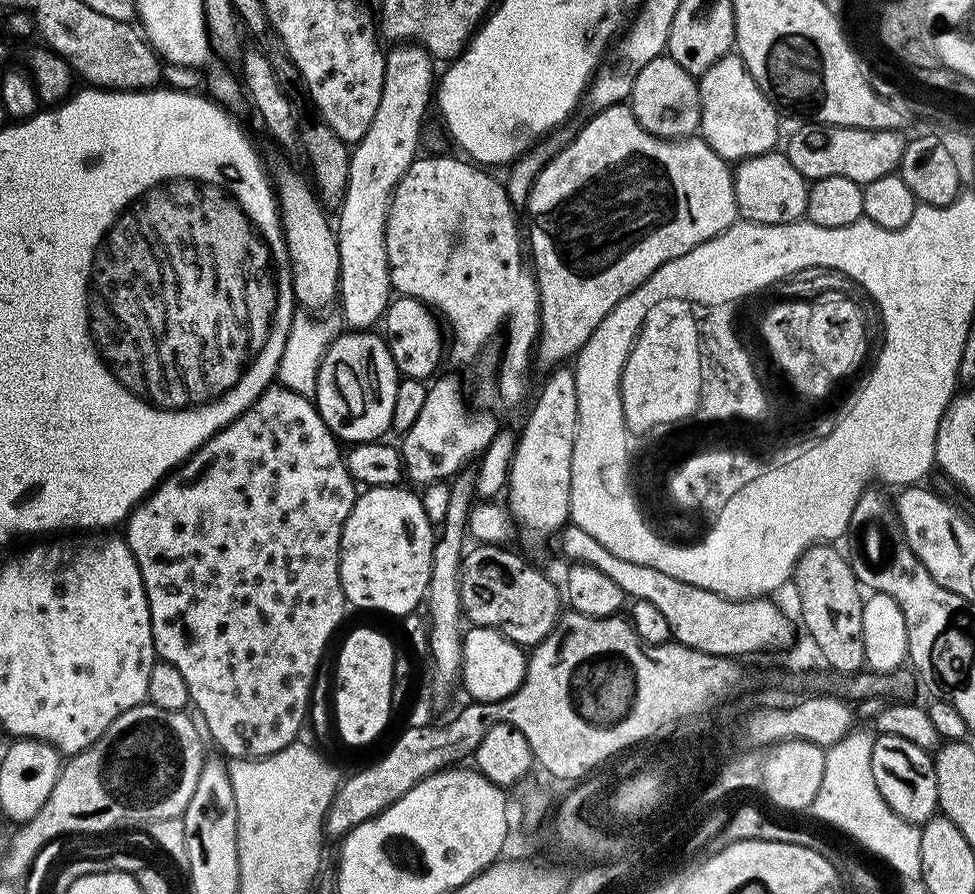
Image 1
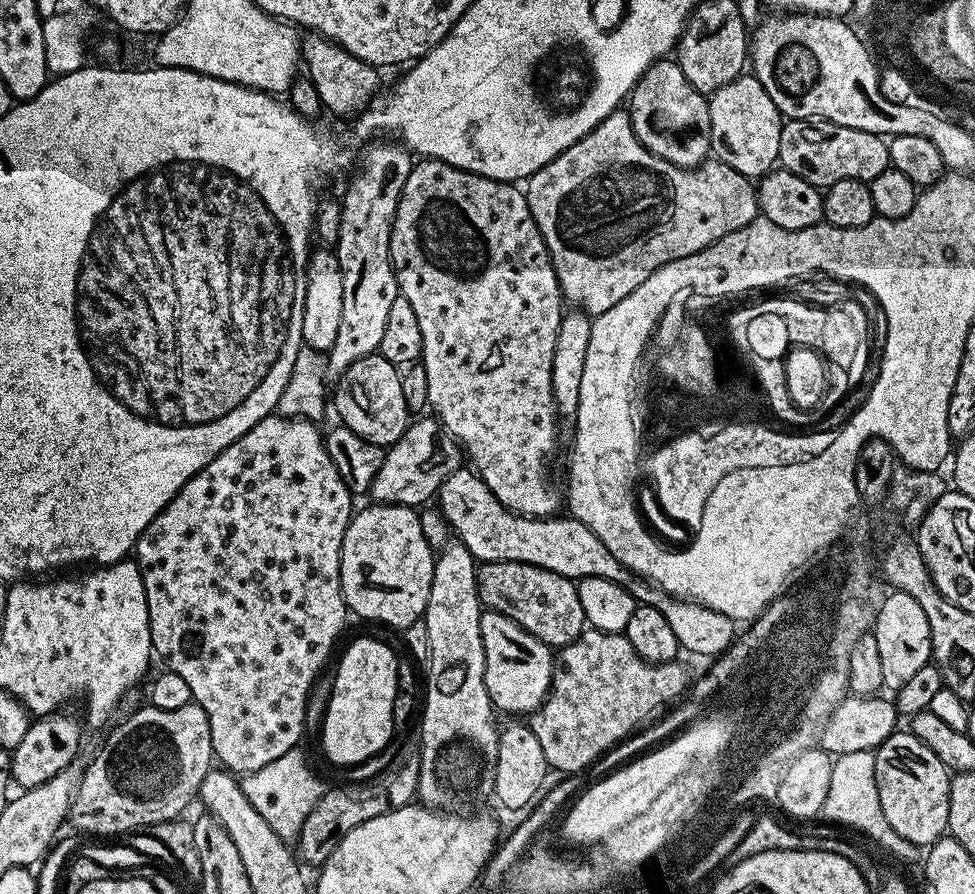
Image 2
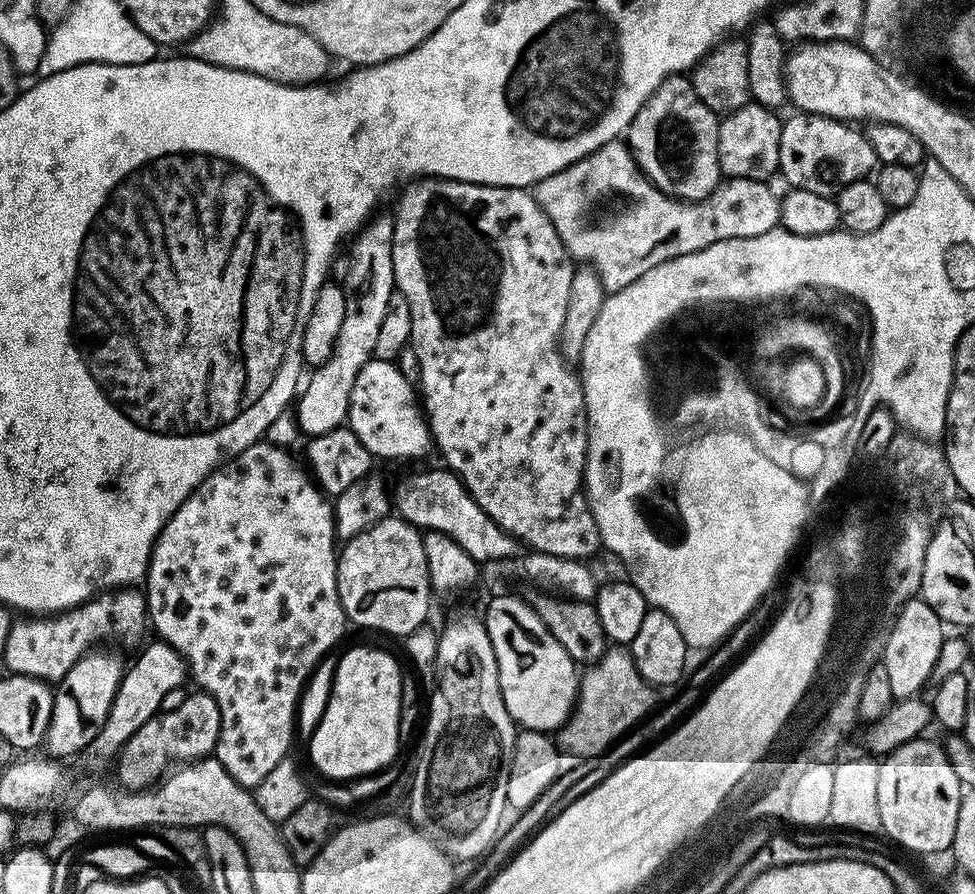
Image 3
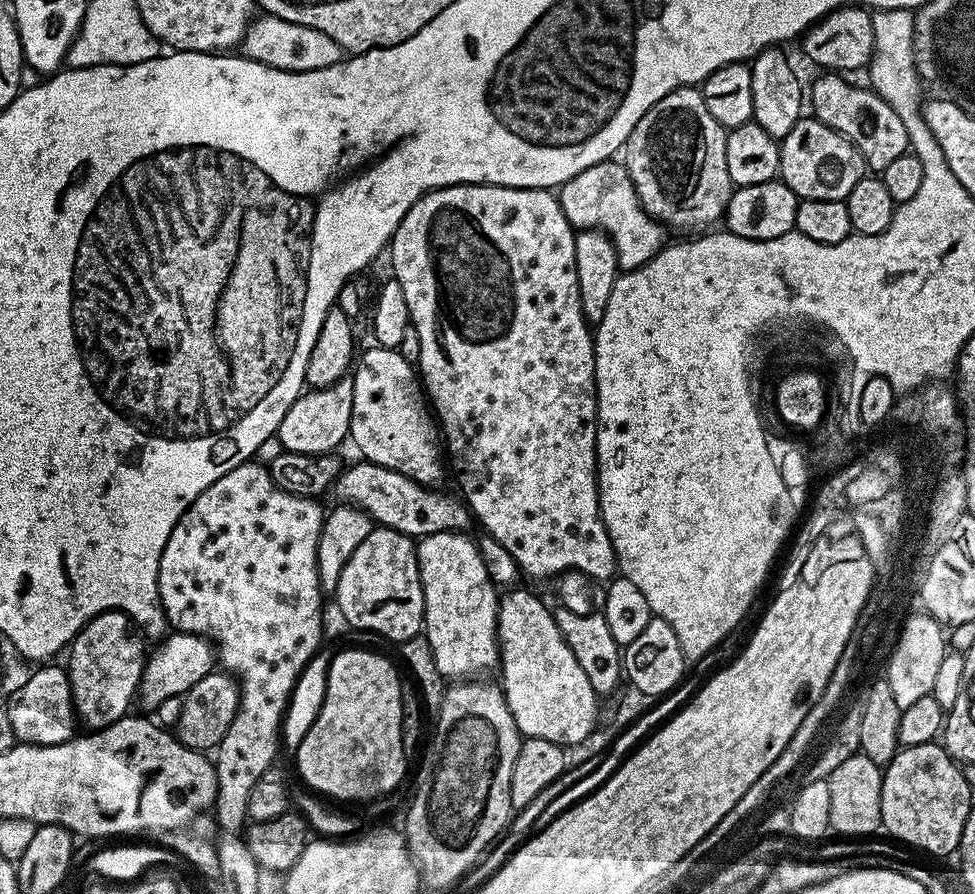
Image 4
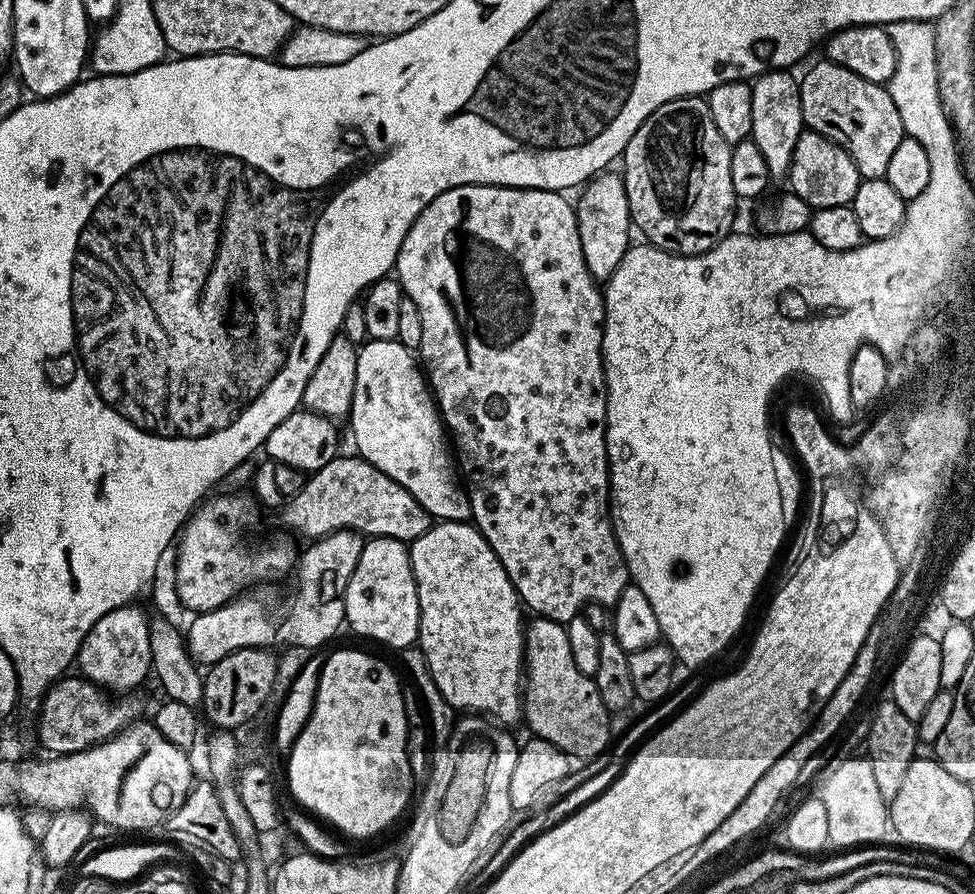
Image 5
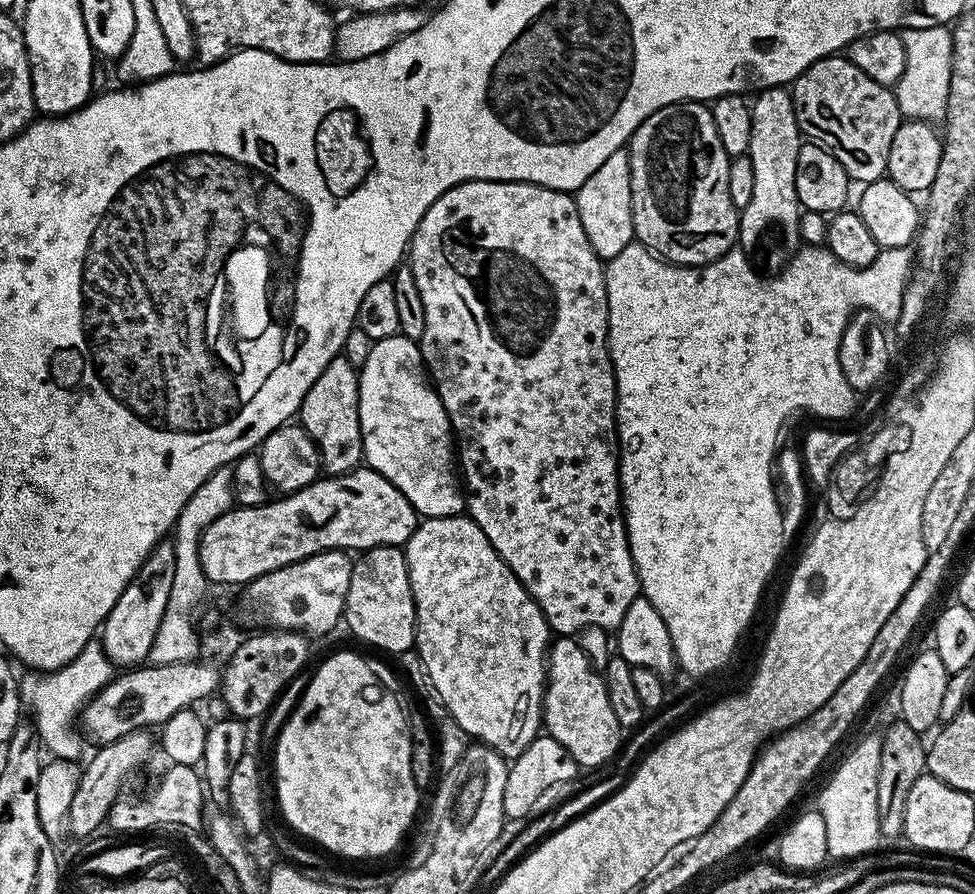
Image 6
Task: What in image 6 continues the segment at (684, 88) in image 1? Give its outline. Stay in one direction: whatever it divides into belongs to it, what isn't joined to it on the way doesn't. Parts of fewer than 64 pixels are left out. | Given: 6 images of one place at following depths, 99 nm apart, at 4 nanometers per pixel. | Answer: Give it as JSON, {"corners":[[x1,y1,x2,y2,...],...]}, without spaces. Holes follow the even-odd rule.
{"corners":[[704,102,671,104,646,118,626,145,630,158,632,230,635,239,669,264,709,264,737,247,740,239,740,212,730,202,729,156,722,150,722,138,714,126,711,107]]}

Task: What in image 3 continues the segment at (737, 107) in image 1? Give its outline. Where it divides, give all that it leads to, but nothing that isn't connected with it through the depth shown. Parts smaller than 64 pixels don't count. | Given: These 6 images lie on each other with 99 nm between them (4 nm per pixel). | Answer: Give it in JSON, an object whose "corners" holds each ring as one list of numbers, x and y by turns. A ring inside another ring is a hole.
{"corners":[[749,102,738,110,727,113,720,120,718,130,718,158,720,171,728,178,750,178,767,181,768,176,776,176,780,159,780,126,781,117,773,109,755,102]]}

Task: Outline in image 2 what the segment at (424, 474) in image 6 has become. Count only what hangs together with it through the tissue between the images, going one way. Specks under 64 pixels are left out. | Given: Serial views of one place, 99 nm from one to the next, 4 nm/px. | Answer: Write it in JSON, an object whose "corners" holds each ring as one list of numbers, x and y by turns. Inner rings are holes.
{"corners":[[379,354,363,356,354,362,335,381,339,423,372,444,387,446,398,442,410,423,410,413,402,399,400,378,397,365,386,362,386,358]]}

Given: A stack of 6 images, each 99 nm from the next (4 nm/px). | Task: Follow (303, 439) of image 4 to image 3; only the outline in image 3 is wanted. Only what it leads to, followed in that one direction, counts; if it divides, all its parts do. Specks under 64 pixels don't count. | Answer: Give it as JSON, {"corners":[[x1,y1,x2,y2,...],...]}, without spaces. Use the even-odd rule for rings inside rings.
{"corners":[[373,215,356,233,351,241,352,253,347,253,346,256,349,270,342,282,346,294,346,318,342,321,342,334,338,336,334,354,321,368,311,373,308,385,306,380,294,404,297,426,308,438,326,434,347,421,350,390,354,390,354,378,358,378,362,366,366,366,368,361,373,359,374,341,378,338,386,306,390,306,390,298,396,287,392,261,396,222,391,215,380,215]]}

